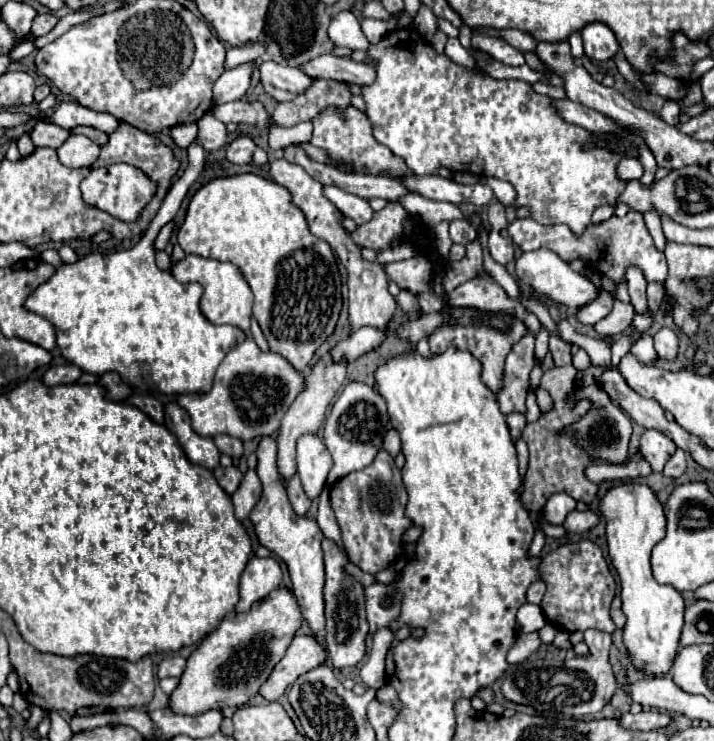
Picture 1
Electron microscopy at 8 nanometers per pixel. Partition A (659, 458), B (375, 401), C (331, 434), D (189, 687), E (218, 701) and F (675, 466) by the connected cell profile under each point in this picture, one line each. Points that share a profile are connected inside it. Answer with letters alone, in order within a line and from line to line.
A
B C
D E
F

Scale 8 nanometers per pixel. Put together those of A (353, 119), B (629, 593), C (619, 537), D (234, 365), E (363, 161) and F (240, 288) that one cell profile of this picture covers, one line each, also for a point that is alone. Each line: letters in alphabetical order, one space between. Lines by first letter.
A E
B C
D
F

